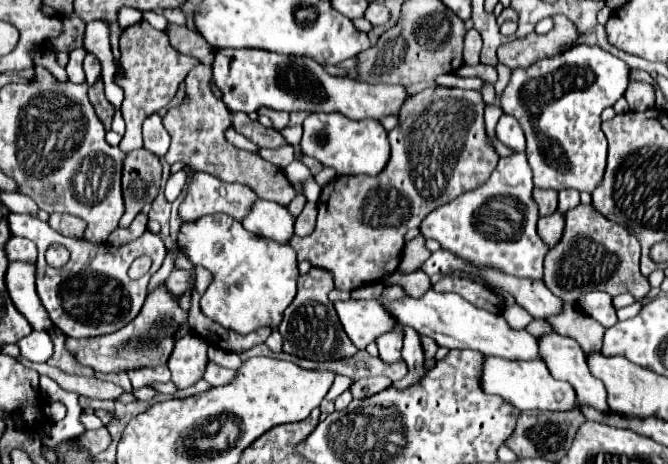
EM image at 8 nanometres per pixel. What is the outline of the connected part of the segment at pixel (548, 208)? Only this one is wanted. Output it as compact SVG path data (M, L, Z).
M533 190L533 198L539 204L539 216L557 212L557 192L555 190Z

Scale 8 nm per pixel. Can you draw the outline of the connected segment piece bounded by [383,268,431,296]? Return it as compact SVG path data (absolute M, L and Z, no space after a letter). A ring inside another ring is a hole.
M397 268L395 272L393 272L393 278L391 278L391 274L383 280L383 284L399 284L409 296L421 296L425 290L429 290L431 288L431 284L429 284L429 278L421 272L421 270L417 270L417 272L411 272L411 274L401 274L401 270Z

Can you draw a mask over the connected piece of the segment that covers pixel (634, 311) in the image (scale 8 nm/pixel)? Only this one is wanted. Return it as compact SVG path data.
M633 302L631 306L625 306L625 308L617 310L617 318L619 320L629 320L629 318L637 316L641 312L641 308L643 308L643 302Z

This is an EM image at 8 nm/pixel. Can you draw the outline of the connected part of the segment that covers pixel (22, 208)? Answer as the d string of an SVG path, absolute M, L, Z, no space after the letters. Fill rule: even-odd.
M3 192L1 194L1 200L3 204L7 206L9 212L13 214L29 214L33 218L37 218L37 212L39 212L39 206L25 194L9 194L9 192Z

